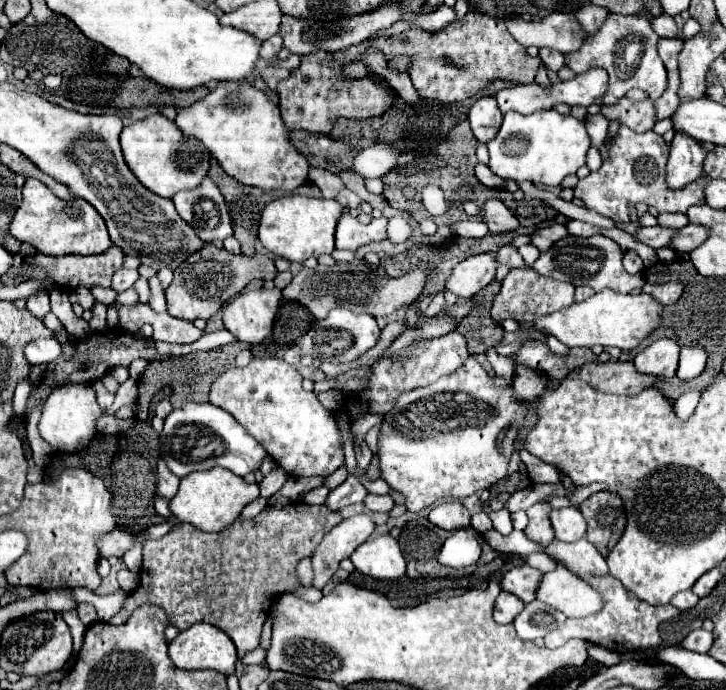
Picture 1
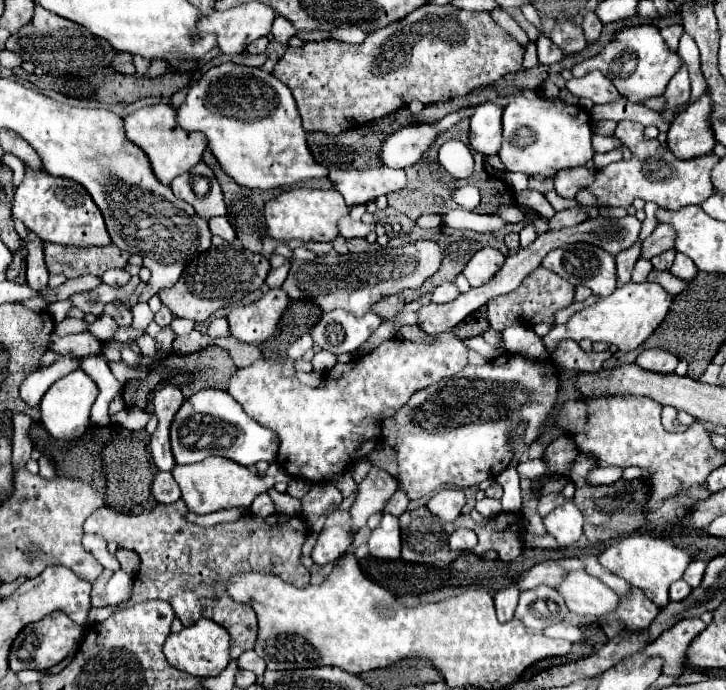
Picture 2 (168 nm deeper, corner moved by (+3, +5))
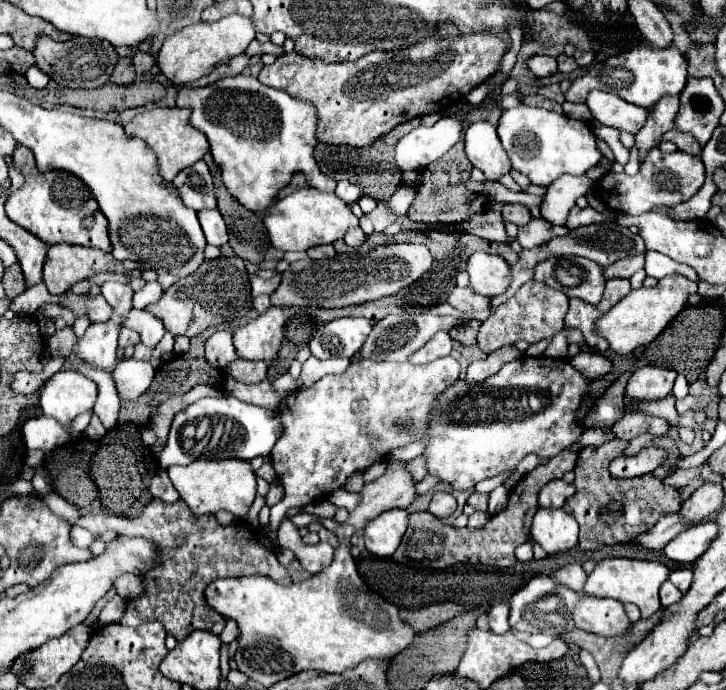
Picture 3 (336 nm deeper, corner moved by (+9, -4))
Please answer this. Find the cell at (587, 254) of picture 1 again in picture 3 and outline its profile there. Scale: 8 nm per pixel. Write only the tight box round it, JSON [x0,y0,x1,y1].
[534,256,604,304]

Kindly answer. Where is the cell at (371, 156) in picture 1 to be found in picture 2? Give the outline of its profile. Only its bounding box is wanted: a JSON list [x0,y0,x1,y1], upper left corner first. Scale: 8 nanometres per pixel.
[380,125,434,169]

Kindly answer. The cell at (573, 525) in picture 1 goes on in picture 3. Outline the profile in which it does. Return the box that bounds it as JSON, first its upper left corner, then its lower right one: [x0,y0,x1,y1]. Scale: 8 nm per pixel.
[530,508,578,554]

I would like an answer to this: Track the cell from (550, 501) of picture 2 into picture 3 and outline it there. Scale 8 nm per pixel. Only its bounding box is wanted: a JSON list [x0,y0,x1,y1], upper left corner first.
[540,480,576,508]

